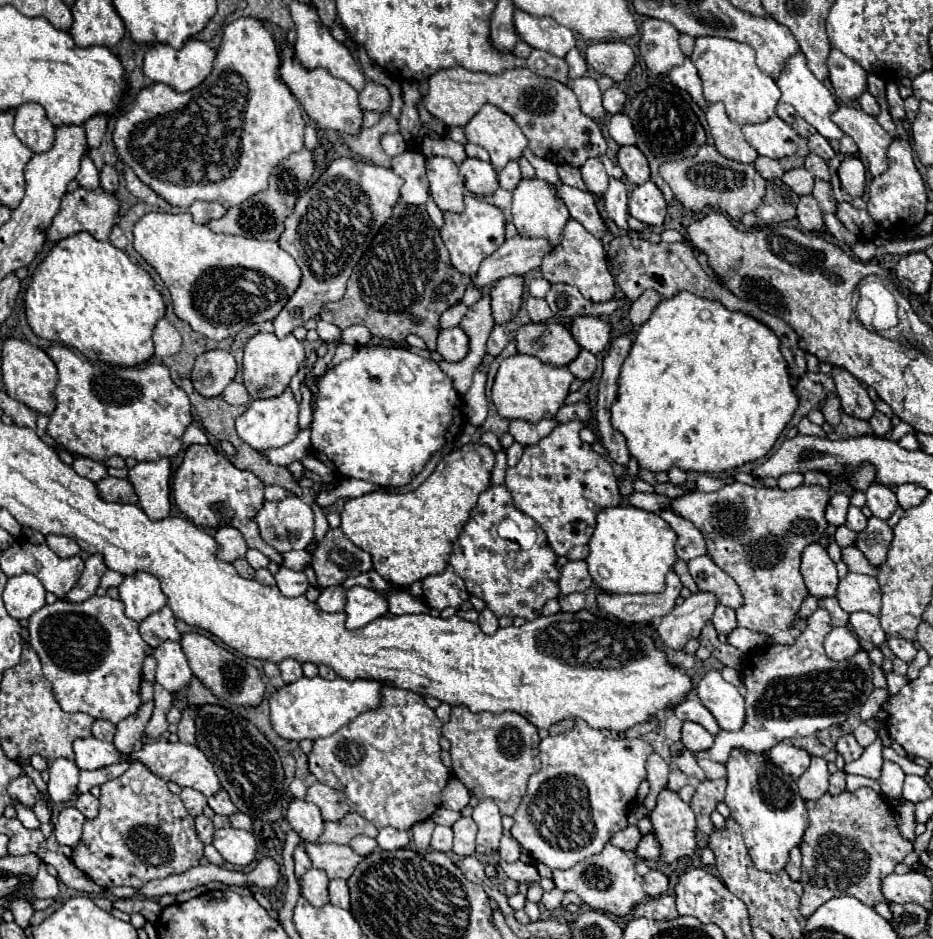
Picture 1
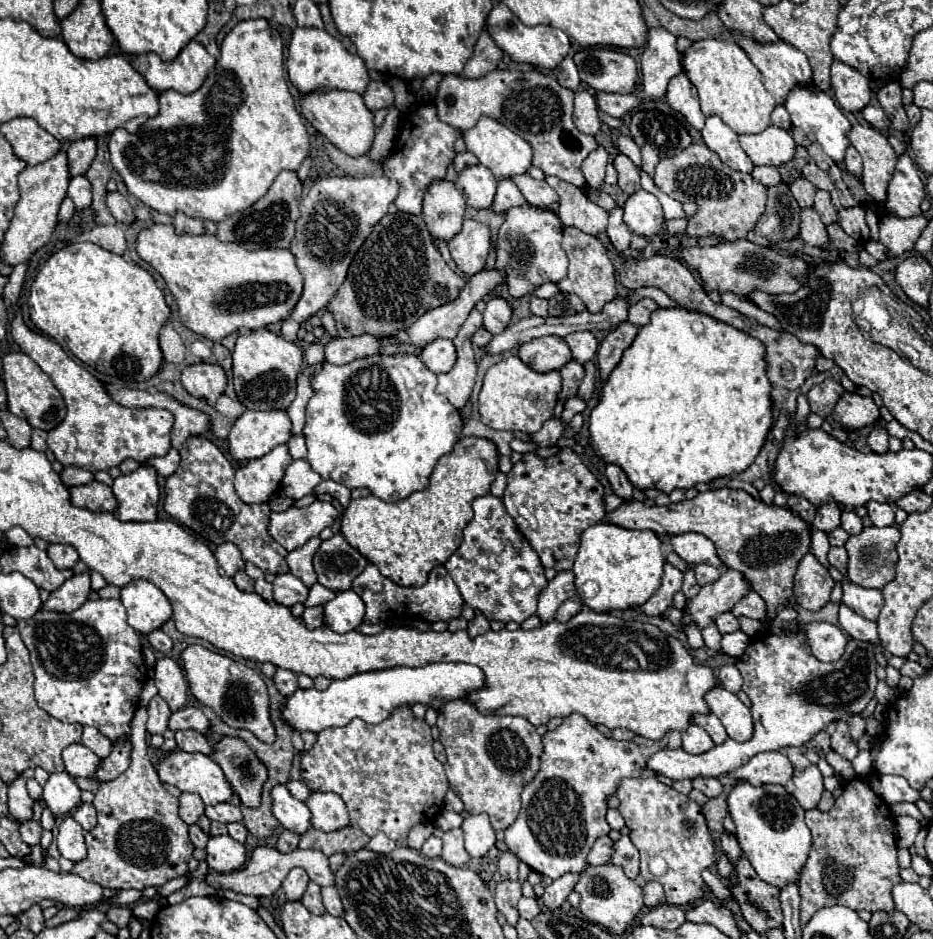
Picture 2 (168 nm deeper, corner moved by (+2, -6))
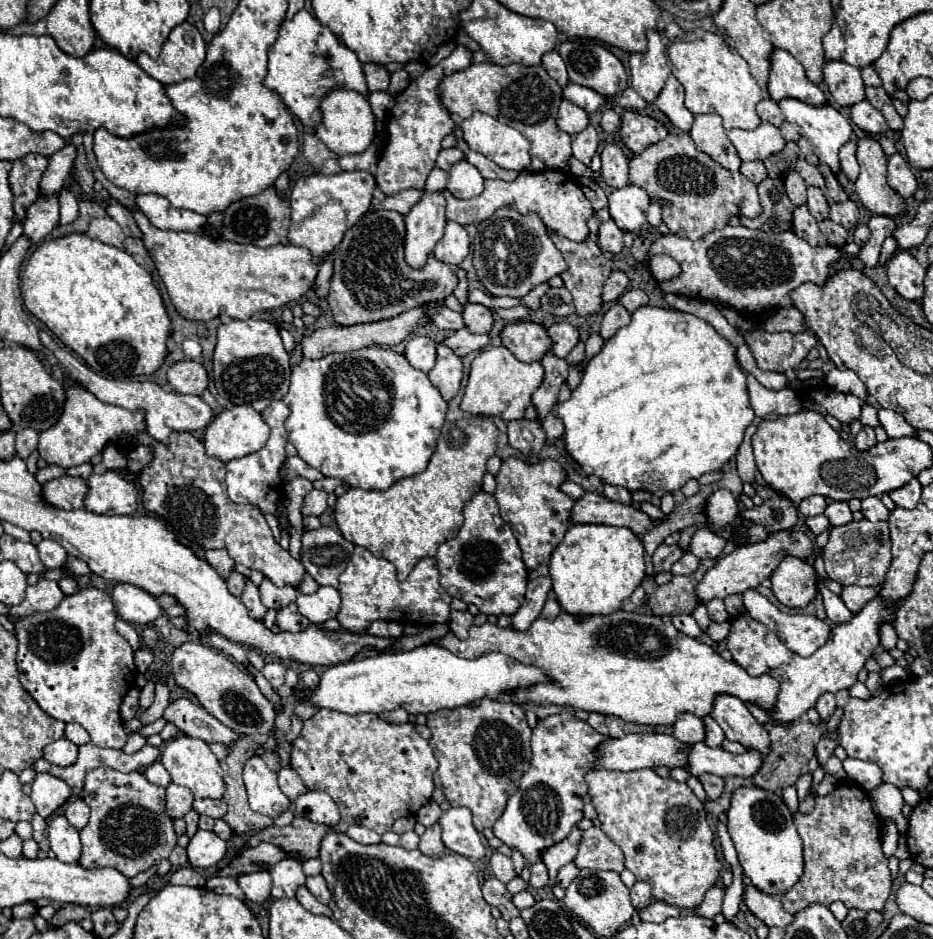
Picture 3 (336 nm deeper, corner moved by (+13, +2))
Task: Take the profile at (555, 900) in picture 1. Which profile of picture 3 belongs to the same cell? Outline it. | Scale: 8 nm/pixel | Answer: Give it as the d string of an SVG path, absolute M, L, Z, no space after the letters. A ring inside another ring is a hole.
M589 827L583 831L579 853L575 857L575 863L579 869L603 869L603 871L617 871L621 873L623 867L623 851L599 827Z

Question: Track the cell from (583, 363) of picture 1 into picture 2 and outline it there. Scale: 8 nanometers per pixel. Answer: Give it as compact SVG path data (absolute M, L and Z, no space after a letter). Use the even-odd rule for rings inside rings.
M572 359L570 363L566 363L560 369L560 375L562 375L562 393L560 393L560 397L564 397L564 399L574 397L576 389L580 387L580 383L584 379L584 365Z

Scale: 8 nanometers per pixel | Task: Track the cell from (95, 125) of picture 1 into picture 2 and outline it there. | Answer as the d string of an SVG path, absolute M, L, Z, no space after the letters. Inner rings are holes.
M84 137L80 141L72 141L68 147L68 161L70 161L70 175L84 175L90 163L96 157L96 139Z

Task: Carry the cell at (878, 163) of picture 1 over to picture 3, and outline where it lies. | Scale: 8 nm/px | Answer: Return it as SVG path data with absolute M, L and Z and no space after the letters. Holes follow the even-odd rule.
M871 137L859 139L857 145L857 161L861 173L855 181L855 187L861 203L877 215L887 215L893 219L897 215L905 215L905 199L887 183L887 157L881 145Z

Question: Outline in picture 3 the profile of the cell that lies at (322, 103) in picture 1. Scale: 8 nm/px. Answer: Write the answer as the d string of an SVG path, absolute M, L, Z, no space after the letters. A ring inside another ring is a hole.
M335 89L323 99L321 111L323 111L323 121L315 129L315 135L331 151L335 151L339 157L363 153L373 143L373 139L375 139L375 115L371 111L371 105L369 105L367 97L363 97L363 95L355 93L355 91Z

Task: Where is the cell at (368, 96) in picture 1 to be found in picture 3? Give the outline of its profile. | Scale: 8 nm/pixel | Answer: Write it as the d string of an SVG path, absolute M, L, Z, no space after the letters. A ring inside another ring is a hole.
M365 63L365 65L363 65L363 71L365 71L365 75L367 75L369 93L373 93L373 91L387 91L387 87L389 87L389 83L391 83L391 75L389 75L389 71L387 71L383 65Z

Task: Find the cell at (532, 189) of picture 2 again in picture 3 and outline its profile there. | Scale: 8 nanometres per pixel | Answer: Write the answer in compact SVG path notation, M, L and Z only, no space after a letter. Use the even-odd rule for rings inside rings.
M455 125L453 135L457 137L457 145L455 145L455 147L463 151L463 159L469 161L471 165L475 165L475 167L479 169L479 173L481 173L485 179L503 179L503 181L513 181L513 179L517 177L515 171L505 171L505 169L497 167L493 161L489 161L485 155L477 153L477 151L471 151L471 149L467 147L467 143L463 141L463 133L461 133L459 125Z

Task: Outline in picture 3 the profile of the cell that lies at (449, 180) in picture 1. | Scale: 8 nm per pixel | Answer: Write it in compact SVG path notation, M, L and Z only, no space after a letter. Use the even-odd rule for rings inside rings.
M441 191L437 193L425 193L421 197L421 201L405 215L405 261L407 265L411 265L413 269L421 269L427 261L427 257L431 255L433 247L437 245L437 241L443 237L443 229L445 229L445 197Z

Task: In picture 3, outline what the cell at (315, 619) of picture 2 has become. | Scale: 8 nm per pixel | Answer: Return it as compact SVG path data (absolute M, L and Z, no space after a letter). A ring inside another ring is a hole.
M291 603L291 605L283 607L283 609L279 609L275 623L277 623L277 627L279 627L281 631L289 631L289 633L303 631L303 629L307 629L307 627L311 625L303 615L299 615L295 603Z

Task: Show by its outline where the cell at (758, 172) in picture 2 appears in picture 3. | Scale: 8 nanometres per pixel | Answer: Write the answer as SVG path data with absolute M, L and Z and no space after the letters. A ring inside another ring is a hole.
M753 161L753 163L741 163L741 173L753 181L753 183L761 183L767 177L765 165L761 161Z

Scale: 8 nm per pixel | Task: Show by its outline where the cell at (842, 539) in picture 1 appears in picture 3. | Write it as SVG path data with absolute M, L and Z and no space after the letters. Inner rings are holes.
M815 515L815 517L807 517L805 525L817 535L817 533L821 533L821 531L825 531L829 527L829 519L825 515Z

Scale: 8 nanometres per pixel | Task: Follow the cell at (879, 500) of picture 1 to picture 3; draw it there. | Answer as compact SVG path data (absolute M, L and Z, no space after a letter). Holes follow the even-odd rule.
M867 497L867 499L863 499L861 513L869 521L887 521L889 519L889 509L881 503L879 497Z

